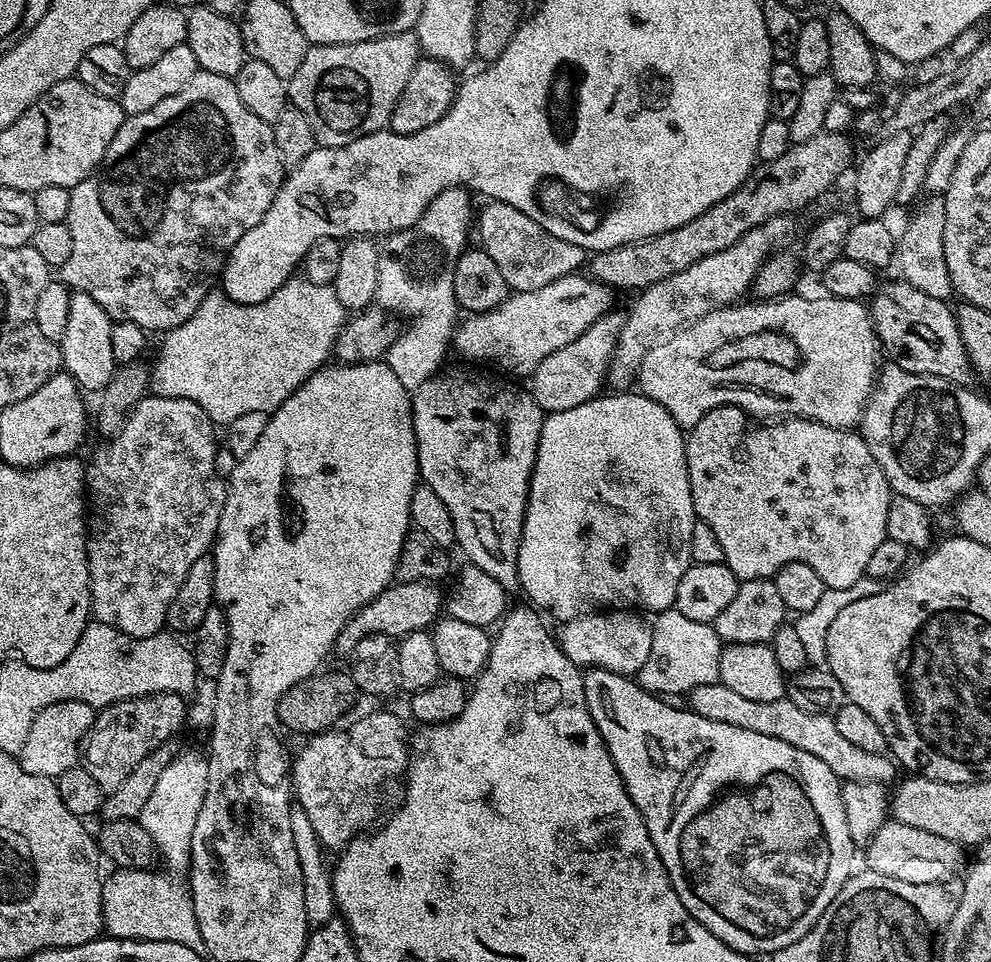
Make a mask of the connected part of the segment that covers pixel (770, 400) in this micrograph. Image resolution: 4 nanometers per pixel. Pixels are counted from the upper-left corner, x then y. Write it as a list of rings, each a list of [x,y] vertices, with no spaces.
[[[789,294],[774,300],[755,302],[756,304],[740,302],[735,306],[718,308],[714,312],[709,312],[703,320],[695,320],[687,328],[675,332],[674,335],[663,340],[658,346],[651,348],[646,354],[646,358],[642,358],[642,366],[638,377],[639,391],[643,395],[649,396],[654,402],[658,402],[658,406],[662,406],[662,410],[669,412],[681,430],[690,430],[698,422],[702,422],[702,418],[706,418],[706,414],[710,414],[710,410],[721,408],[727,404],[733,404],[735,408],[741,408],[743,412],[748,413],[749,417],[760,422],[768,422],[773,418],[799,418],[813,420],[831,428],[855,429],[859,425],[861,414],[864,412],[865,402],[871,396],[872,389],[877,387],[878,369],[882,364],[880,340],[876,337],[876,329],[872,326],[869,309],[861,301],[847,300],[841,296],[831,294],[823,294],[824,296],[818,297],[817,300],[811,300],[808,296],[796,295]]]

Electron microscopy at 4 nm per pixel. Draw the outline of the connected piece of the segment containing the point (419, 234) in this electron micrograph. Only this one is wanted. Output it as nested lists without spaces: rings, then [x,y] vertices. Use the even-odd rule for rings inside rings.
[[[461,186],[459,188],[447,188],[442,190],[430,202],[430,206],[422,214],[415,226],[401,232],[391,233],[383,241],[380,249],[380,261],[378,262],[378,290],[376,291],[375,303],[381,309],[389,313],[397,312],[400,316],[416,316],[408,324],[408,329],[401,331],[386,353],[386,363],[394,374],[398,374],[398,382],[409,390],[422,386],[422,382],[429,380],[441,371],[444,355],[454,340],[454,333],[458,327],[456,312],[458,305],[454,292],[454,270],[453,264],[457,258],[469,247],[468,227],[474,224],[474,210],[472,214],[472,200],[469,189]]]

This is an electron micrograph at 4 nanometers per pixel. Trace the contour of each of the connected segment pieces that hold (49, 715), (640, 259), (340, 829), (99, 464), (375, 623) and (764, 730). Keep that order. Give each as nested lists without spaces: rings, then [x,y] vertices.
[[[81,700],[48,704],[38,718],[34,718],[34,726],[30,726],[30,734],[26,734],[26,746],[22,746],[18,753],[22,770],[26,770],[26,774],[55,778],[62,774],[62,770],[77,767],[82,756],[82,745],[96,720],[96,713],[97,709]]]
[[[831,130],[819,132],[806,142],[789,146],[782,158],[753,168],[752,173],[744,179],[744,184],[734,190],[734,194],[722,198],[722,202],[698,214],[698,218],[690,218],[690,222],[674,230],[637,240],[635,244],[623,244],[595,253],[587,261],[587,275],[613,290],[643,290],[654,286],[654,282],[662,282],[662,278],[670,278],[670,274],[678,274],[678,270],[686,270],[686,266],[694,266],[694,262],[734,246],[742,234],[765,224],[770,218],[796,214],[799,208],[818,199],[847,170],[848,163],[850,168],[853,163],[851,160],[852,144],[842,133]]]
[[[372,712],[369,716],[364,716],[361,720],[356,720],[349,726],[348,732],[340,732],[341,730],[329,730],[327,732],[317,732],[311,737],[309,744],[304,744],[300,748],[300,753],[295,753],[294,759],[290,764],[290,775],[292,778],[292,790],[294,793],[295,803],[298,805],[299,811],[306,814],[306,818],[310,818],[310,822],[314,826],[314,834],[318,834],[321,845],[325,849],[343,850],[351,840],[356,839],[369,827],[368,823],[376,816],[376,811],[380,808],[380,795],[384,792],[384,784],[391,782],[395,776],[403,777],[410,763],[410,732],[404,729],[404,724],[392,712]]]
[[[149,394],[134,406],[122,430],[93,454],[92,465],[89,463],[86,468],[86,531],[95,619],[139,640],[167,625],[166,610],[170,610],[170,602],[174,602],[186,570],[198,558],[209,555],[216,543],[226,491],[225,481],[214,474],[217,447],[217,429],[202,406],[186,398]]]
[[[423,580],[422,582],[393,582],[369,602],[366,607],[359,608],[355,616],[348,621],[347,626],[340,631],[334,645],[335,655],[351,657],[361,640],[381,635],[385,638],[403,638],[411,632],[422,632],[435,625],[442,612],[442,592],[435,583]]]
[[[717,682],[710,686],[698,686],[687,693],[686,700],[687,707],[702,718],[726,722],[730,726],[742,726],[742,730],[754,730],[754,734],[770,734],[770,738],[790,742],[790,746],[798,746],[798,750],[814,754],[814,758],[826,762],[826,766],[830,766],[830,770],[834,770],[834,774],[842,782],[846,780],[878,782],[888,786],[897,779],[898,765],[891,755],[884,752],[869,754],[866,750],[851,745],[839,732],[833,717],[826,714],[810,714],[794,706],[794,702],[786,698],[774,702],[754,702],[750,698],[745,698],[743,694],[730,690],[730,686]]]

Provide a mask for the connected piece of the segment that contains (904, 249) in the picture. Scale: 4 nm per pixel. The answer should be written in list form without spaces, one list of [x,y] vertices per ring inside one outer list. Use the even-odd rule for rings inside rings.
[[[939,195],[927,197],[925,204],[915,205],[916,213],[908,220],[904,233],[898,236],[899,275],[914,290],[922,290],[922,294],[930,294],[930,298],[948,300],[954,289],[950,280],[950,271],[946,268],[946,255],[943,250],[943,230],[946,225],[946,206]]]

